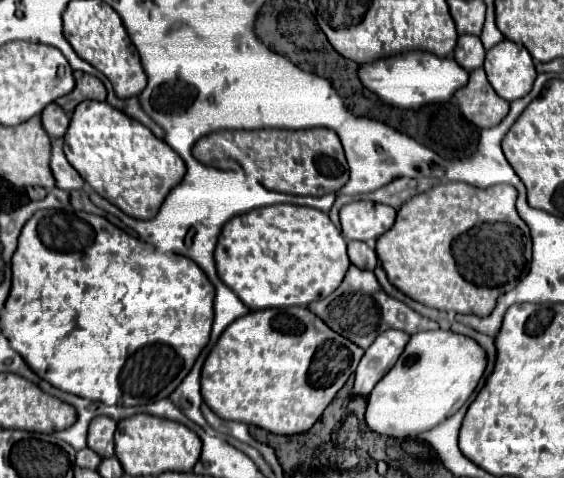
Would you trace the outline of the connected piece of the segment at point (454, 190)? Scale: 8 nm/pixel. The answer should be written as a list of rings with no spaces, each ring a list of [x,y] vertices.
[[[447,182],[413,196],[397,212],[393,228],[377,240],[375,252],[383,262],[387,278],[401,292],[431,308],[475,316],[491,314],[497,298],[505,292],[505,284],[511,282],[513,288],[523,280],[531,262],[531,232],[519,216],[515,202],[517,190],[511,184],[477,188],[465,182]]]

